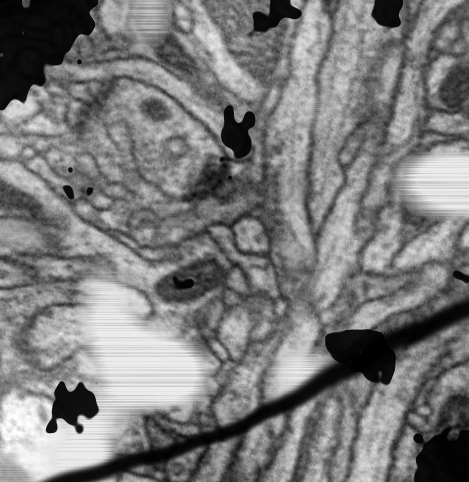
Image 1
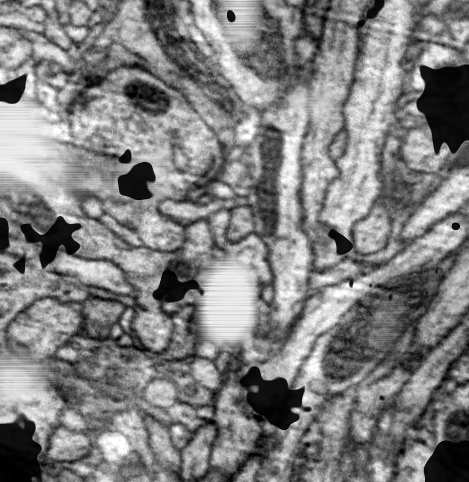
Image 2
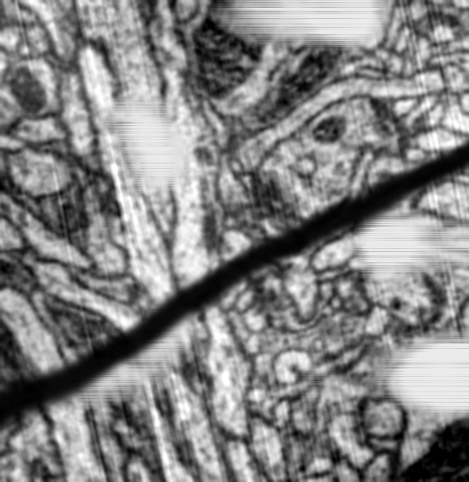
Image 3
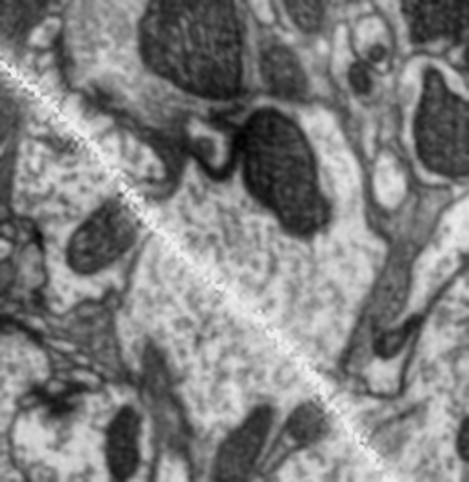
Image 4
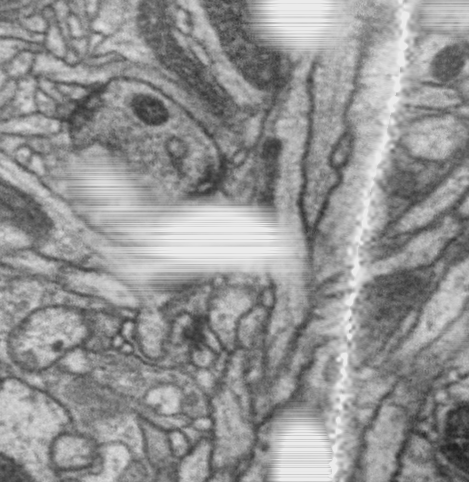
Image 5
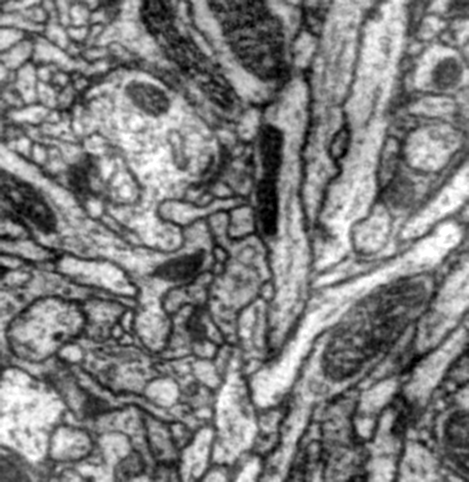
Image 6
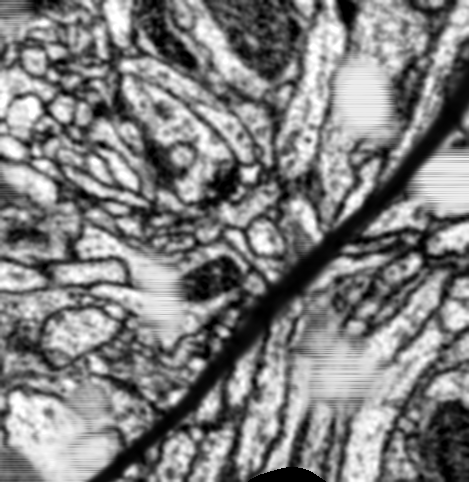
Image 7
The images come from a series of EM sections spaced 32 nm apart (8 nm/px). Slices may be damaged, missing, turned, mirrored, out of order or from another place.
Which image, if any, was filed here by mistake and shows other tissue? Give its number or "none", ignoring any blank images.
4

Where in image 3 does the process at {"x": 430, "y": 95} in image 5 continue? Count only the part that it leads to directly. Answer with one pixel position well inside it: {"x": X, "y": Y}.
{"x": 34, "y": 131}

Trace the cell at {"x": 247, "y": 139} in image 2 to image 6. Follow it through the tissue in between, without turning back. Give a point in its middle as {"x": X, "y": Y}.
{"x": 249, "y": 125}

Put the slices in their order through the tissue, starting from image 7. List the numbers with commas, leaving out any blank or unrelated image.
7, 1, 3, 5, 6, 2

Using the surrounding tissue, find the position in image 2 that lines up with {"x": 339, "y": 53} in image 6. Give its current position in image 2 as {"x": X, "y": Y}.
{"x": 339, "y": 53}

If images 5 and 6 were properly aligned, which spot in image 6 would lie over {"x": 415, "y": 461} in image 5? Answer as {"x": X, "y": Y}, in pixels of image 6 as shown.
{"x": 415, "y": 471}

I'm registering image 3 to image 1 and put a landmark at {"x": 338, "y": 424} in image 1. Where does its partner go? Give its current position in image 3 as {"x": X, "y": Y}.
{"x": 109, "y": 410}

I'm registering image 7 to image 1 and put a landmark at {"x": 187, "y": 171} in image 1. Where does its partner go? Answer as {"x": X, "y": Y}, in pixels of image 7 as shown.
{"x": 201, "y": 177}

